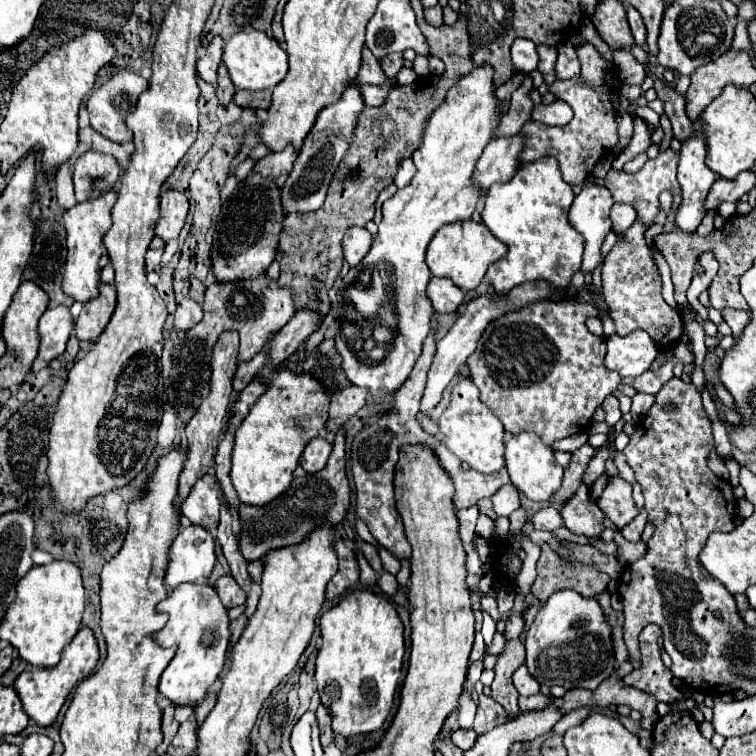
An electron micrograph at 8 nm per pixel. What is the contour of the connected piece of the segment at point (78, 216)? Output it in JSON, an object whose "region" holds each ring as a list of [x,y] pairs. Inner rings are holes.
{"region":[[[110,191],[98,199],[90,199],[86,203],[76,203],[72,209],[64,211],[64,229],[66,229],[66,265],[62,273],[62,291],[72,297],[74,301],[86,303],[98,297],[98,283],[100,283],[100,269],[108,263],[108,253],[102,253],[102,237],[110,229],[112,219],[110,211],[114,207],[116,193]]]}

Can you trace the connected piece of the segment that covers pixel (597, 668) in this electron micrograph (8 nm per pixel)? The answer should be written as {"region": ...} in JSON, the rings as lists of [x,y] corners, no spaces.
{"region":[[[560,589],[550,595],[536,613],[526,633],[526,667],[530,675],[546,687],[560,685],[564,689],[584,687],[594,691],[616,669],[610,625],[594,599],[586,599],[572,589]]]}

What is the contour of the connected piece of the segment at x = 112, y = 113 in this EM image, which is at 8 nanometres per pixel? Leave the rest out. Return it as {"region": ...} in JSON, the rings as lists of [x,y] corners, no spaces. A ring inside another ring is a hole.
{"region":[[[120,71],[120,73],[112,75],[110,81],[104,83],[100,89],[96,89],[86,103],[86,109],[90,113],[90,127],[114,143],[130,141],[130,129],[126,129],[124,119],[134,109],[138,95],[146,89],[146,83],[148,81],[134,71]]]}

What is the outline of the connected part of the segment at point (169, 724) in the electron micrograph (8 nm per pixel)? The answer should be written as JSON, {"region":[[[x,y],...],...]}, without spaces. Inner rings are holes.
{"region":[[[166,703],[166,705],[162,707],[162,735],[164,735],[164,741],[162,741],[162,743],[158,745],[158,749],[156,749],[158,755],[164,755],[164,753],[166,753],[168,745],[172,743],[172,737],[174,737],[176,731],[178,731],[178,727],[180,727],[180,723],[174,721],[174,705]]]}

